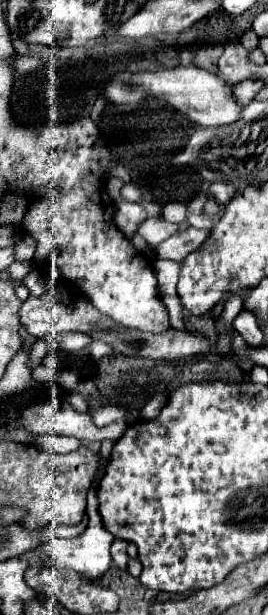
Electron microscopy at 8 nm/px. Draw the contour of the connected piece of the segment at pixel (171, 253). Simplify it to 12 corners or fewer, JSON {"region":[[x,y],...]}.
{"region":[[181,229],[155,247],[159,259],[185,261],[209,237],[205,229]]}

